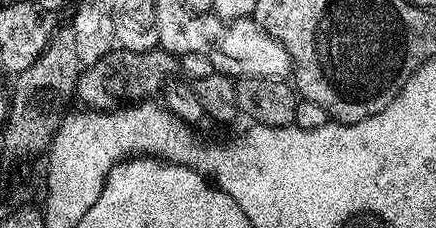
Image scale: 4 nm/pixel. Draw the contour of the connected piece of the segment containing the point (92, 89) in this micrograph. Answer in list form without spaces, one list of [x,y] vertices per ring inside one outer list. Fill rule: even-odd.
[[[118,47],[108,52],[99,62],[88,65],[82,71],[75,91],[76,99],[82,100],[84,107],[89,110],[108,110],[124,106],[130,102],[145,102],[162,91],[170,83],[174,68],[175,56],[162,51],[160,47],[152,48],[146,52],[132,52]]]

